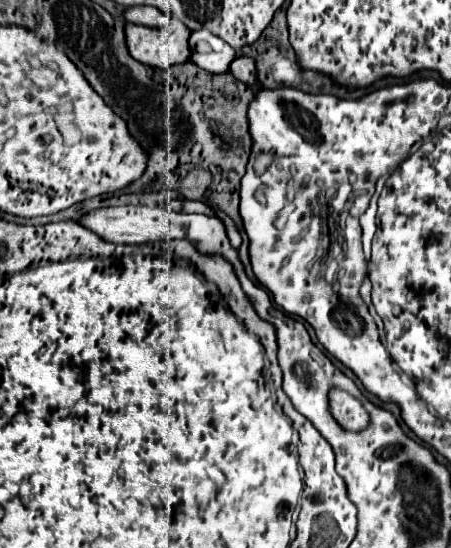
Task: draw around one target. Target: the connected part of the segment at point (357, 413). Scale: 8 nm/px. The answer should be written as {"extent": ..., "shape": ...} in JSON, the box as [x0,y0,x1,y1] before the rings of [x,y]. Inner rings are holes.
{"extent":[329,388,369,430],"shape":[[[332,388],[331,394],[329,394],[329,402],[331,402],[333,416],[337,418],[337,422],[343,428],[347,428],[347,430],[363,430],[367,426],[369,414],[361,406],[361,402],[351,398],[347,392]]]}

